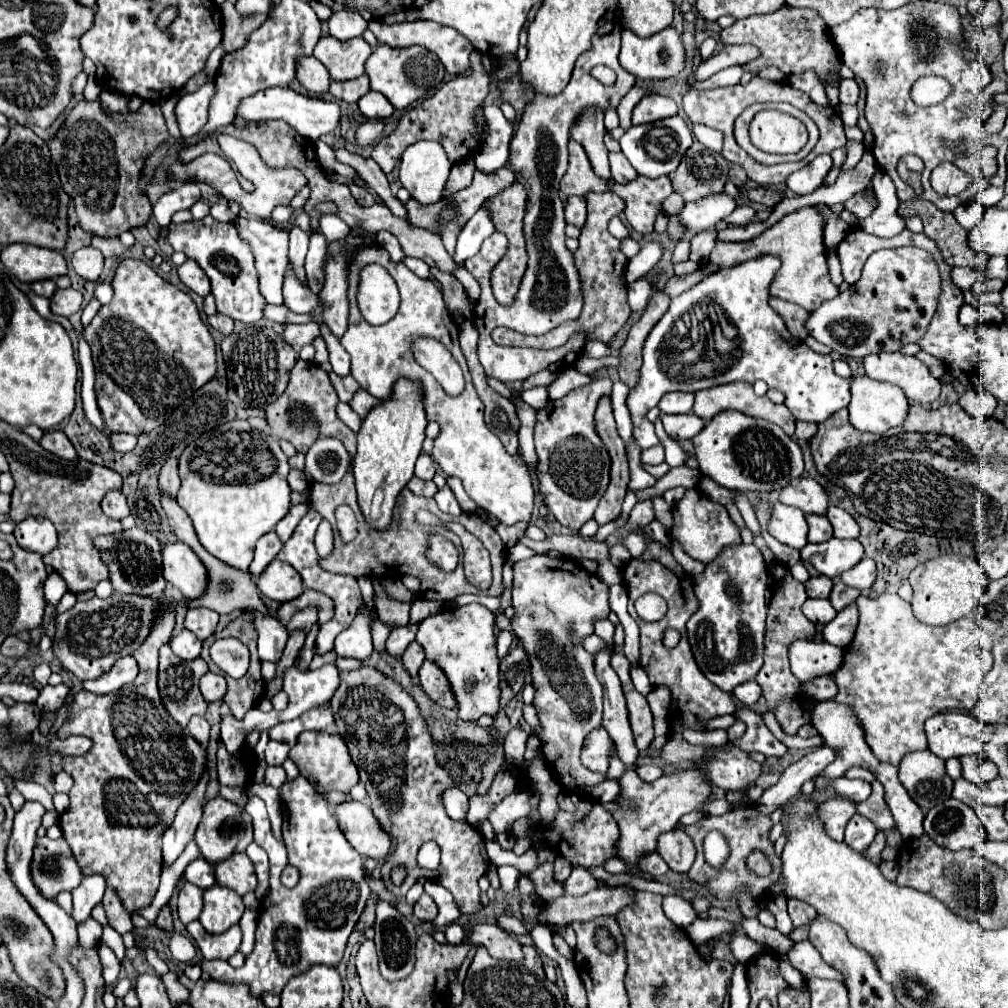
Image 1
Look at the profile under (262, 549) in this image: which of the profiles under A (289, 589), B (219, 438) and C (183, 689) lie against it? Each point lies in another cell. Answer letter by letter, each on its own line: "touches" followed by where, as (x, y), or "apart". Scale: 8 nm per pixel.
A: touches (265, 566)
B: touches (255, 546)
C: apart

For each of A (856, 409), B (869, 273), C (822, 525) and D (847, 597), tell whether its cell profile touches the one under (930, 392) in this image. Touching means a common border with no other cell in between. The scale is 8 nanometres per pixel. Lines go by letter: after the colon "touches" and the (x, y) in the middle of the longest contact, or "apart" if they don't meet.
A: touches (891, 383)
B: touches (880, 351)
C: apart
D: apart

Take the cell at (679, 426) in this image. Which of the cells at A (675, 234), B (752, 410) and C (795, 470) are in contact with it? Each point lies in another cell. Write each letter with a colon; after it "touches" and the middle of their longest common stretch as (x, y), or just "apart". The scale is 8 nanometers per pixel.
A: apart
B: touches (697, 416)
C: touches (699, 431)

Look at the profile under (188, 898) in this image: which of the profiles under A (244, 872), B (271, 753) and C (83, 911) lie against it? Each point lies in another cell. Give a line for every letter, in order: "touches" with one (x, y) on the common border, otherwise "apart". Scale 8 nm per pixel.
A: apart
B: apart
C: apart

